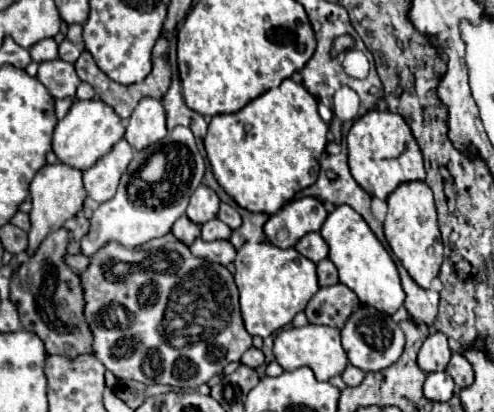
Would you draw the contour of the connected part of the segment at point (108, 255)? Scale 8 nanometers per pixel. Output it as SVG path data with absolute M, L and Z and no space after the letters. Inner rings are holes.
M111 242L93 254L89 268L81 274L81 282L87 302L85 318L95 338L95 356L121 380L197 390L215 374L221 374L229 362L239 362L243 352L251 348L251 336L247 334L239 312L239 292L233 274L221 264L195 258L181 242L167 242L161 248L145 252L133 252L131 248ZM119 262L131 266L127 274L113 272Z

